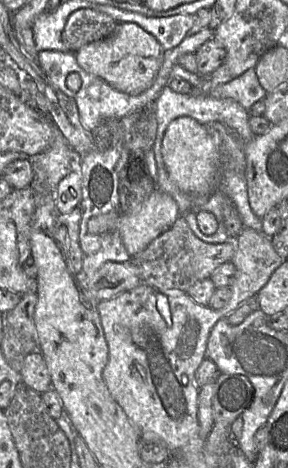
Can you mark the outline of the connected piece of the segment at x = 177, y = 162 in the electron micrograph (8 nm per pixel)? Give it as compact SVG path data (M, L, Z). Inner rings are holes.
M182 116L168 125L162 141L162 157L170 178L182 192L211 195L220 188L219 151L208 127L195 119Z

